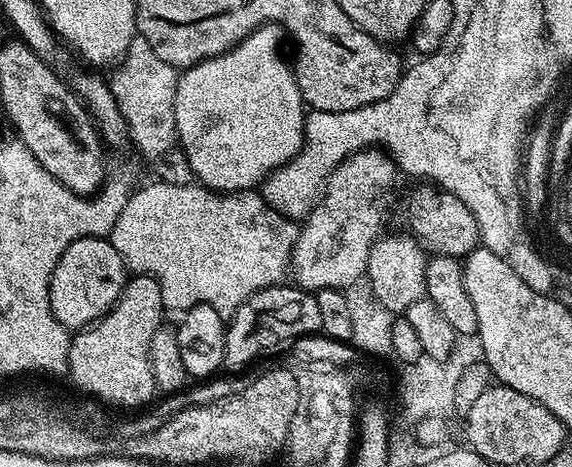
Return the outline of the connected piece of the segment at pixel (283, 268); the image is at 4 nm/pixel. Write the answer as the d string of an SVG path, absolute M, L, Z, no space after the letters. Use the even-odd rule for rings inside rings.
M154 181L151 185L144 186L143 189L135 188L131 192L128 203L124 203L124 211L120 211L120 219L116 219L116 227L112 227L108 240L112 243L112 247L116 247L116 251L122 256L122 262L126 264L126 268L131 274L156 279L156 283L160 287L163 306L167 310L178 309L177 311L185 311L191 309L193 305L207 305L208 307L216 307L216 311L223 319L229 319L234 316L236 310L253 293L266 288L268 285L283 284L287 280L290 268L290 256L298 238L299 228L299 222L273 209L262 198L261 192L258 191L223 195L214 192L212 189L207 189L205 185L197 183L177 185L174 181Z

